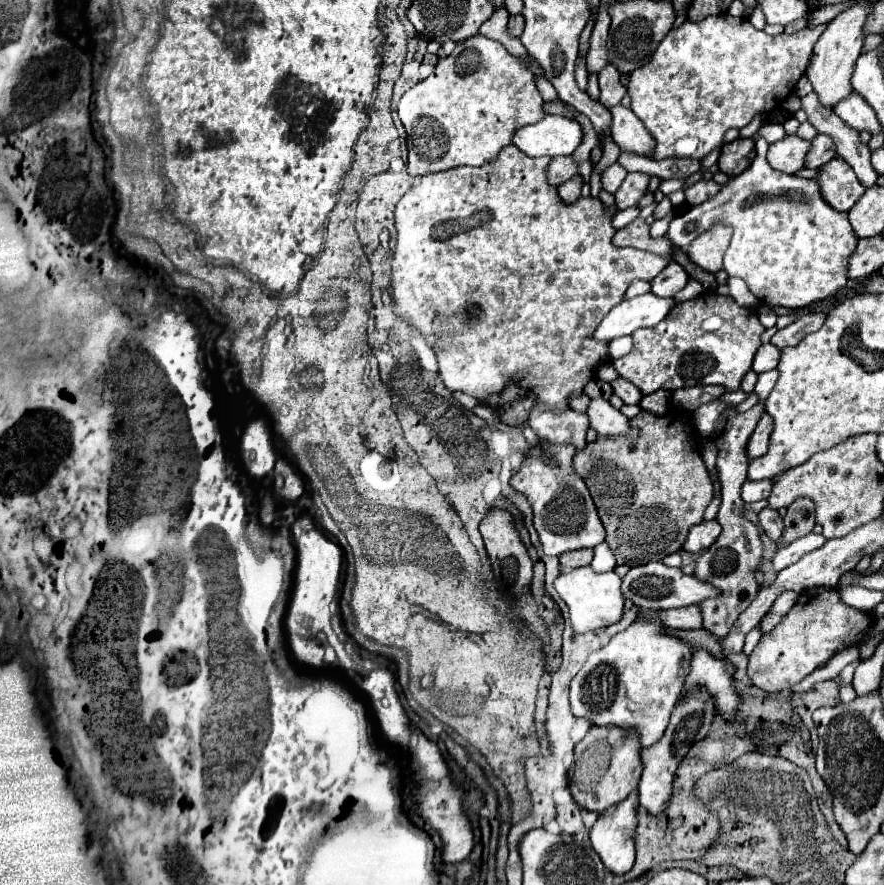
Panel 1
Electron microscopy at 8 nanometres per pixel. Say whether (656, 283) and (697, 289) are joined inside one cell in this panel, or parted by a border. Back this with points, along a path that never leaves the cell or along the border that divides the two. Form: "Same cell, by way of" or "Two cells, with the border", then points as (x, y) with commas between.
Two cells, with the border (674, 298), (674, 296), (687, 285), (690, 278)

